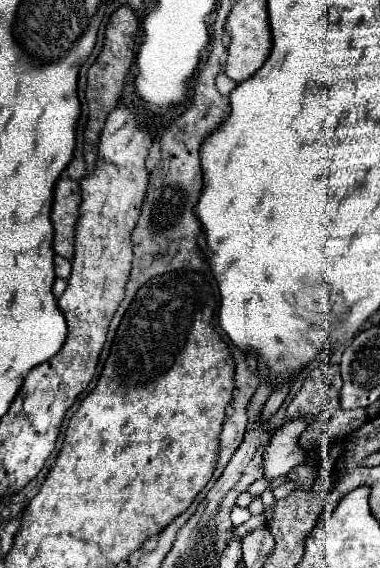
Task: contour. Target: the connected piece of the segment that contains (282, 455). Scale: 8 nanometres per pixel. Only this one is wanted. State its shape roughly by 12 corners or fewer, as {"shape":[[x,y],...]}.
{"shape":[[305,421],[285,423],[265,447],[263,477],[305,463]]}

